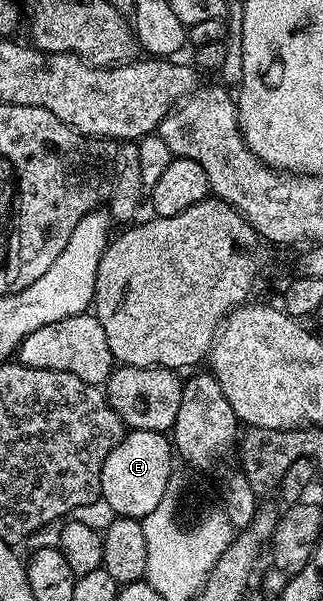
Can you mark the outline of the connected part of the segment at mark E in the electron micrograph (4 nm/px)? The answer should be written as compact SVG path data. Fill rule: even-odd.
M130 430L122 437L120 444L108 452L108 460L104 460L104 472L100 472L101 501L107 502L120 518L141 520L148 516L157 505L162 504L172 481L170 456L172 442L165 433Z

